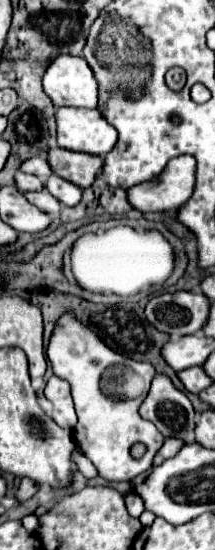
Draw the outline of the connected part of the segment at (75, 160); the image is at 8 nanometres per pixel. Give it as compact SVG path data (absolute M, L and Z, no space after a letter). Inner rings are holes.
M49 148L47 160L49 160L49 166L53 168L53 174L69 180L71 184L77 184L79 188L91 186L95 180L95 174L103 166L99 156L71 152L65 148Z

